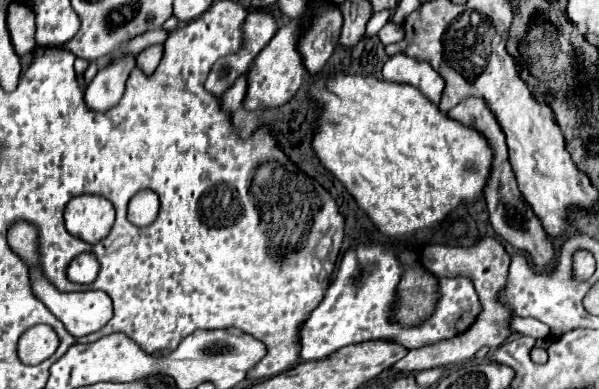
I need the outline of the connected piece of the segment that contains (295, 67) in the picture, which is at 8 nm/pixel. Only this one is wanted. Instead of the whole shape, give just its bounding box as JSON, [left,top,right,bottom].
[244,21,306,111]

